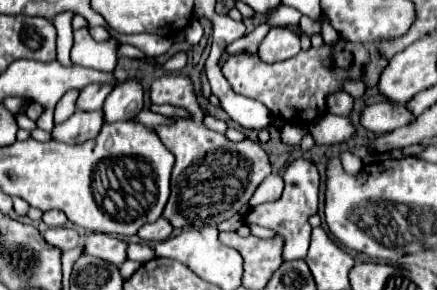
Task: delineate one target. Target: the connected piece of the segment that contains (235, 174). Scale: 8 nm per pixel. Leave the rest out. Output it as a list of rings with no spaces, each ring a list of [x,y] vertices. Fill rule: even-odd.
[[[164,75],[152,83],[152,103],[182,107],[190,113],[188,119],[172,117],[168,125],[156,125],[160,141],[176,157],[170,179],[170,199],[164,207],[164,219],[176,229],[202,229],[206,225],[218,225],[236,213],[250,201],[256,187],[270,175],[270,159],[256,141],[234,143],[222,133],[208,129],[202,119],[204,113],[198,105],[192,79],[188,75]]]

